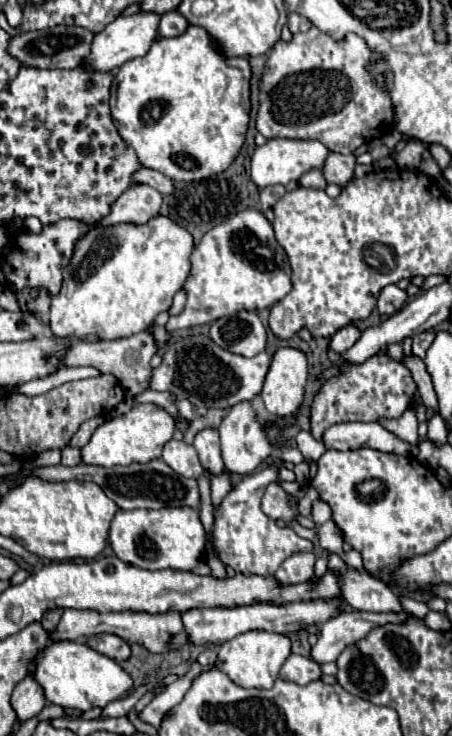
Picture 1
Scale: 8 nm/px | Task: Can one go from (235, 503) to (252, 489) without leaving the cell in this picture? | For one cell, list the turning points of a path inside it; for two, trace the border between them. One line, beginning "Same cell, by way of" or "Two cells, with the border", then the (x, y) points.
Same cell, by way of (243, 491)

